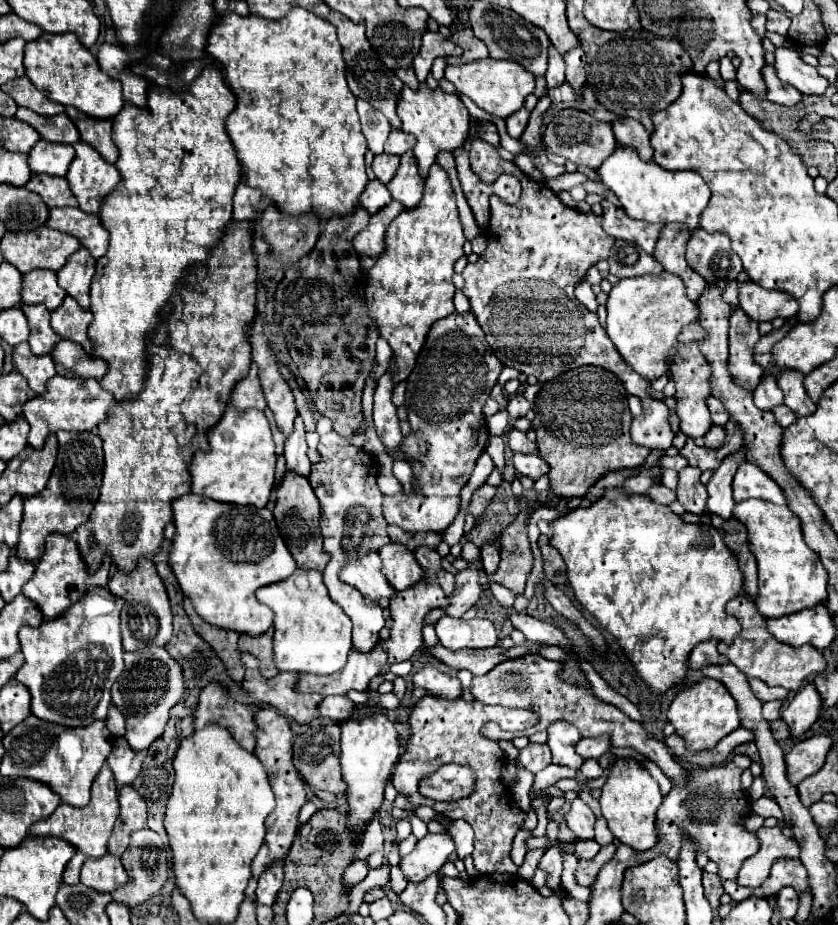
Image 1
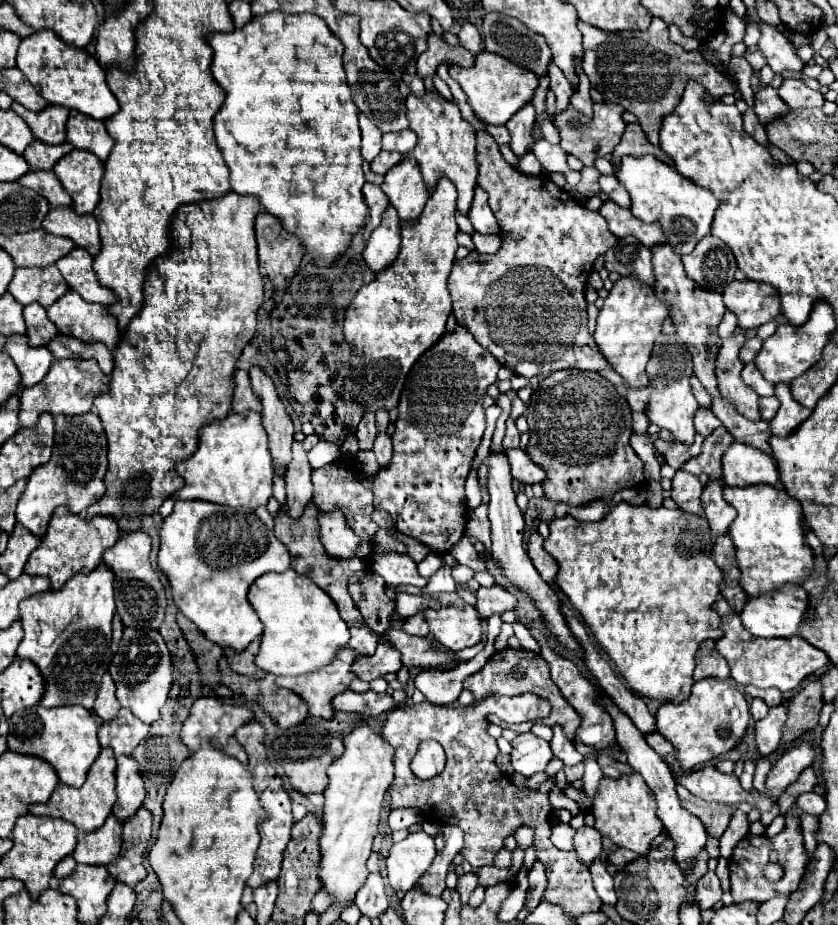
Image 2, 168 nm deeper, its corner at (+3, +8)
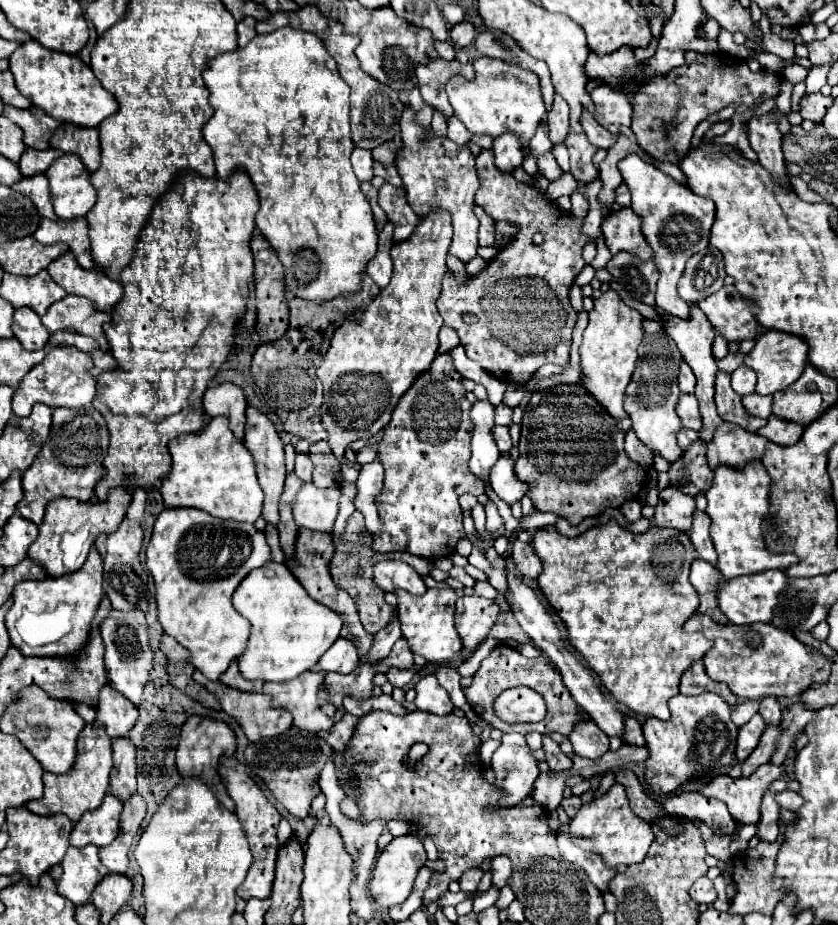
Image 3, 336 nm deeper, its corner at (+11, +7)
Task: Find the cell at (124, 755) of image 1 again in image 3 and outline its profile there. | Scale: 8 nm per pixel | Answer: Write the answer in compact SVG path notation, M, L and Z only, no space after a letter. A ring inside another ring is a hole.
M108 685L100 691L100 703L96 707L94 727L104 729L110 739L128 737L130 729L138 721L138 709L124 699L118 691L112 691Z

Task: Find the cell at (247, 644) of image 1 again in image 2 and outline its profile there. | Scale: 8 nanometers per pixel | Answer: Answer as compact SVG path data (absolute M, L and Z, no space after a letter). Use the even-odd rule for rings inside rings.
M260 638L254 640L254 642L252 642L244 652L240 652L240 654L236 654L236 652L232 652L232 650L226 650L226 652L224 652L224 658L228 658L230 668L232 668L234 672L238 672L238 674L248 676L248 678L264 678L264 676L266 676L264 670L260 670L260 668L254 666L254 658L256 658L256 654L258 654L258 646L260 646Z

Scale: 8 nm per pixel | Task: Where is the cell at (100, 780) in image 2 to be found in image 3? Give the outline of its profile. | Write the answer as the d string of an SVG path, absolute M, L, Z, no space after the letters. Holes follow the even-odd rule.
M86 723L78 739L78 757L70 775L50 775L44 773L44 795L36 801L28 801L26 809L36 815L66 815L72 823L78 823L86 811L94 811L106 797L108 777L112 771L112 749L110 739L104 731L92 729L92 723ZM88 741L92 741L88 745Z

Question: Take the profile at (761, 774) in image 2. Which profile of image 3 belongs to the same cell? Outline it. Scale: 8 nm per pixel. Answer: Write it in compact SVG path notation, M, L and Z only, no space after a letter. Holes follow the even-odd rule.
M774 725L774 727L766 727L766 733L760 739L760 745L756 751L752 751L752 755L742 763L742 773L750 775L752 771L756 771L760 765L768 763L770 757L776 751L776 739L782 735L782 725Z

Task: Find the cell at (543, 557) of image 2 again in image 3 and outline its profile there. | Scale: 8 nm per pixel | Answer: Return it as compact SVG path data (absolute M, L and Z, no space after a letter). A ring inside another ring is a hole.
M514 539L512 543L512 559L516 565L516 571L524 579L538 579L542 573L542 561L534 555L532 543L522 543L520 539Z

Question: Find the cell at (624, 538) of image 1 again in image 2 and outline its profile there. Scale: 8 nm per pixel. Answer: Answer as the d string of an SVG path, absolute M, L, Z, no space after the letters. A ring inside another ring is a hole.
M620 502L616 506L612 506L612 510L608 512L608 516L600 522L590 522L590 524L580 524L570 516L564 518L554 518L550 522L550 536L544 540L544 550L556 558L558 562L558 574L556 574L556 584L558 588L568 596L568 600L572 602L572 606L580 612L582 620L586 622L590 634L596 638L596 642L604 648L604 652L612 658L612 662L616 664L616 670L620 672L620 676L626 680L628 688L634 690L638 696L642 698L650 698L650 700L660 700L660 702L674 702L680 704L688 698L690 688L694 684L692 672L694 672L694 654L700 646L700 642L704 640L720 640L722 638L722 630L720 630L720 622L718 622L718 614L712 610L712 604L718 600L720 588L718 584L722 582L722 570L714 564L714 560L710 558L710 550L712 550L712 536L708 530L708 522L702 518L694 518L688 516L680 510L666 510L666 508L648 508L648 506L630 506L626 502Z

